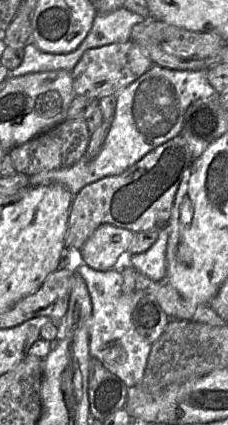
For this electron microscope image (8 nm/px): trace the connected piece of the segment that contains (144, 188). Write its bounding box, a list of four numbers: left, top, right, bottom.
[66,134,193,249]

